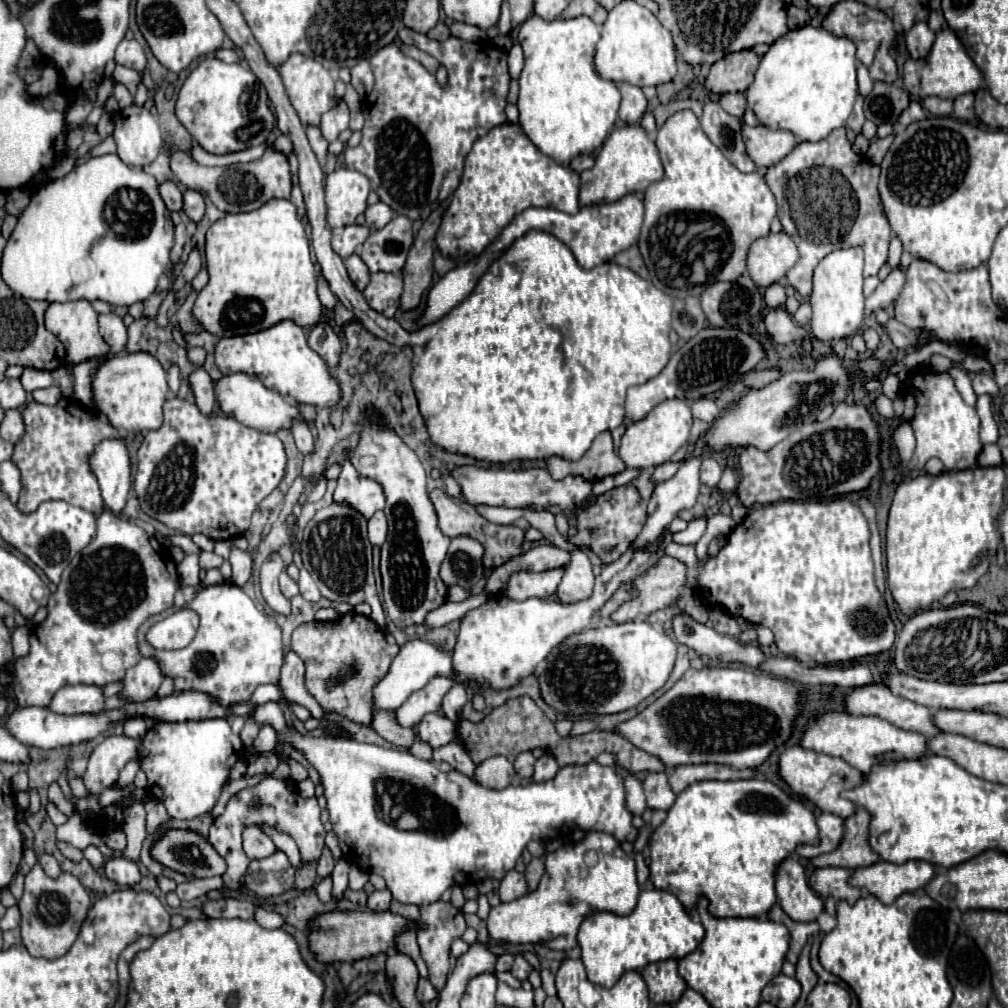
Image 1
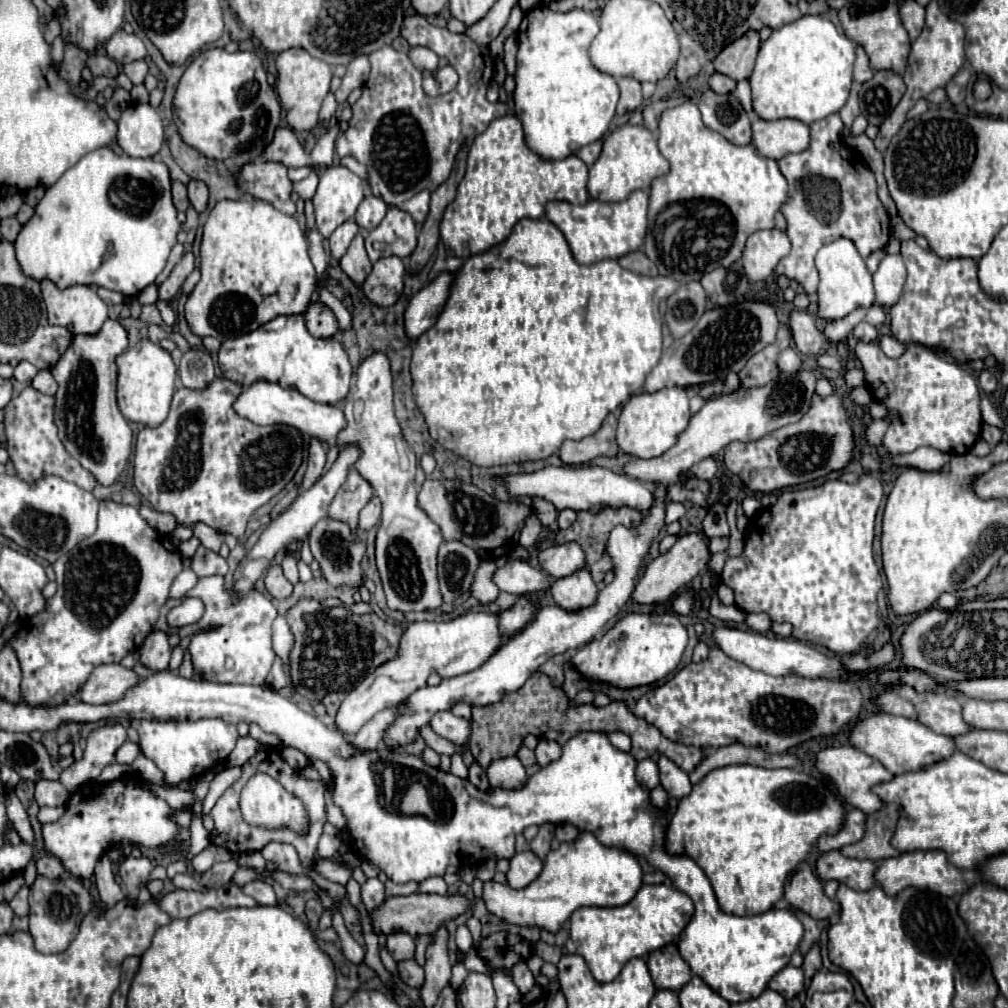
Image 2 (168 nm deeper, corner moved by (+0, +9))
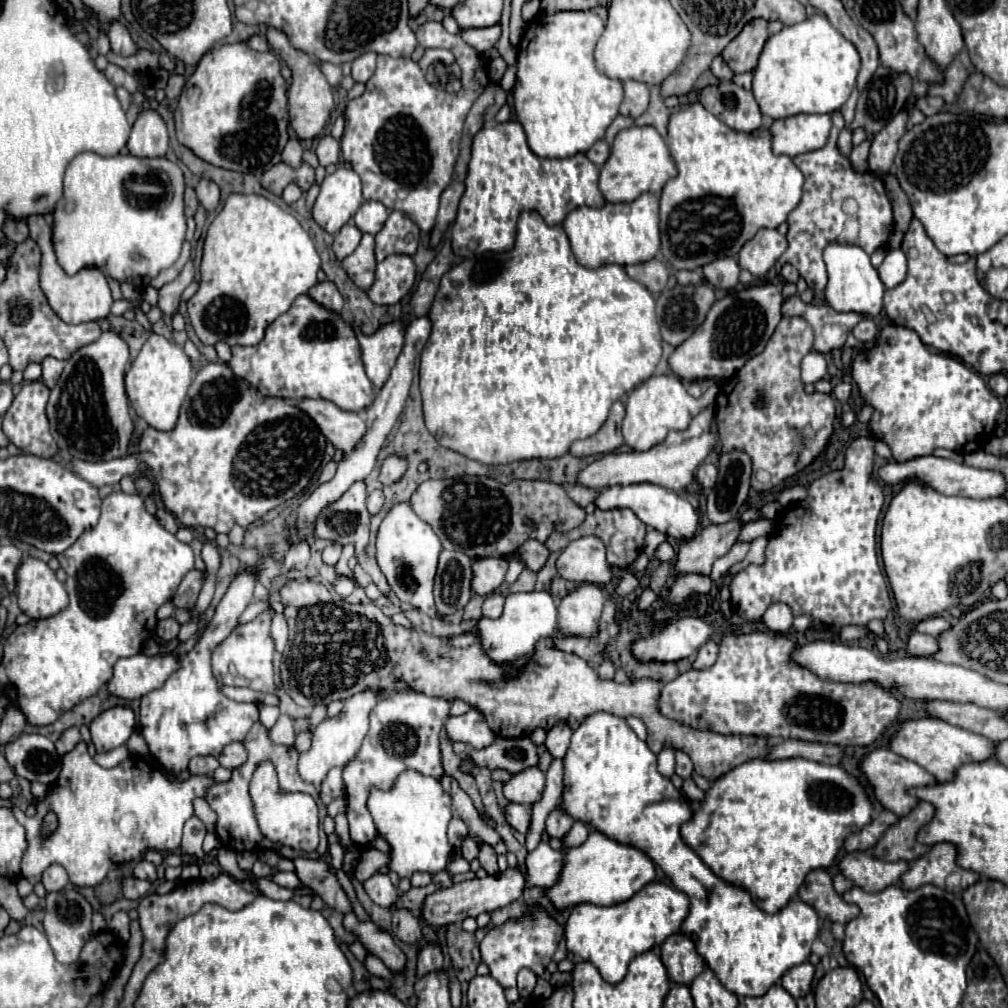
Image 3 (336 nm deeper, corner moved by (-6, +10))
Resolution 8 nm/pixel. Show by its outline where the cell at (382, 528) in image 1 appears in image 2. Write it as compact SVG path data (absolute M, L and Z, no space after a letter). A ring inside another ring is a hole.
M373 495L371 501L359 513L359 527L363 531L369 531L379 519L381 519L381 501Z

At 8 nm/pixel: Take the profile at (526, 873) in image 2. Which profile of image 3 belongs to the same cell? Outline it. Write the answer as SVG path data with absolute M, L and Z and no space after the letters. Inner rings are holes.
M545 840L539 842L539 846L527 854L527 876L525 886L527 888L549 888L557 882L561 866L563 866L563 852L553 850Z

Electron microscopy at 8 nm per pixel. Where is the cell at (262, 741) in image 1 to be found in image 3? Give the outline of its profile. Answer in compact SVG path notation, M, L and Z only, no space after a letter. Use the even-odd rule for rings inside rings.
M231 744L231 746L227 746L227 750L223 750L223 754L219 756L221 766L225 766L229 770L239 768L245 760L247 760L247 748L243 744Z

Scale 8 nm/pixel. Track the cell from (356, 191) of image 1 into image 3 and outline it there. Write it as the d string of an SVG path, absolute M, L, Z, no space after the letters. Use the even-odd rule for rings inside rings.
M339 166L333 174L325 176L321 184L311 212L313 220L329 234L335 234L353 218L353 214L363 204L361 188L363 184L359 174L351 168Z

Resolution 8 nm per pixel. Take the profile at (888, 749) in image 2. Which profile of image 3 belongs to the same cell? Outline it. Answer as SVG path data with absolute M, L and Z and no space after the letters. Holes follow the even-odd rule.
M921 718L921 720L903 720L895 732L895 736L889 742L889 750L895 752L897 756L911 760L919 766L923 766L929 774L933 774L937 778L937 782L945 782L951 780L955 770L965 764L965 762L981 762L991 758L991 746L995 746L993 742L989 742L987 738L951 726L943 720L937 718Z

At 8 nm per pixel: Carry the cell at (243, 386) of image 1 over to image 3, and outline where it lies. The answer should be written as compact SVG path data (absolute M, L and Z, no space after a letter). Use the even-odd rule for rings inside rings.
M305 398L295 404L323 432L323 436L339 450L351 452L365 434L365 422L357 412L347 412L329 400Z

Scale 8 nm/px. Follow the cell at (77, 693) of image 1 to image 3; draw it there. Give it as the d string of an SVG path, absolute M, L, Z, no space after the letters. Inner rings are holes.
M135 654L131 658L121 658L113 666L113 678L107 682L111 696L123 700L139 700L143 694L163 686L173 670L179 668L179 660L171 654L167 656L145 656Z

